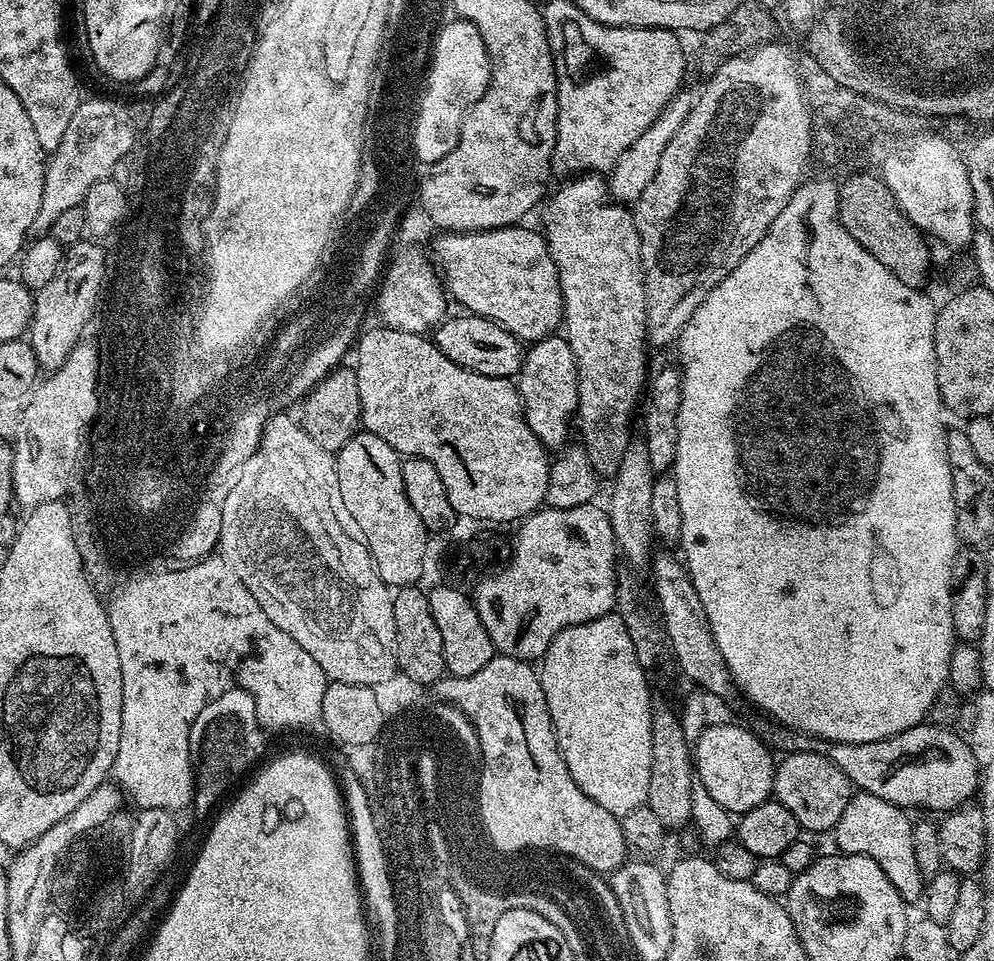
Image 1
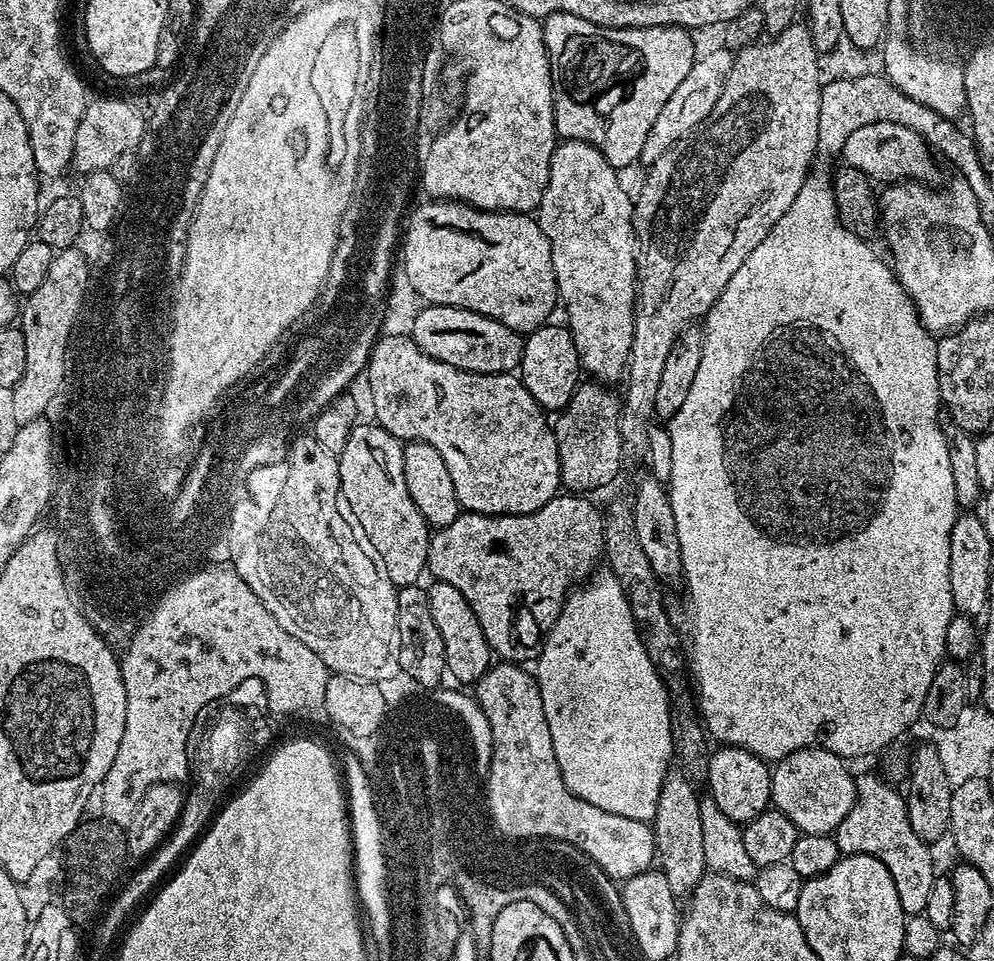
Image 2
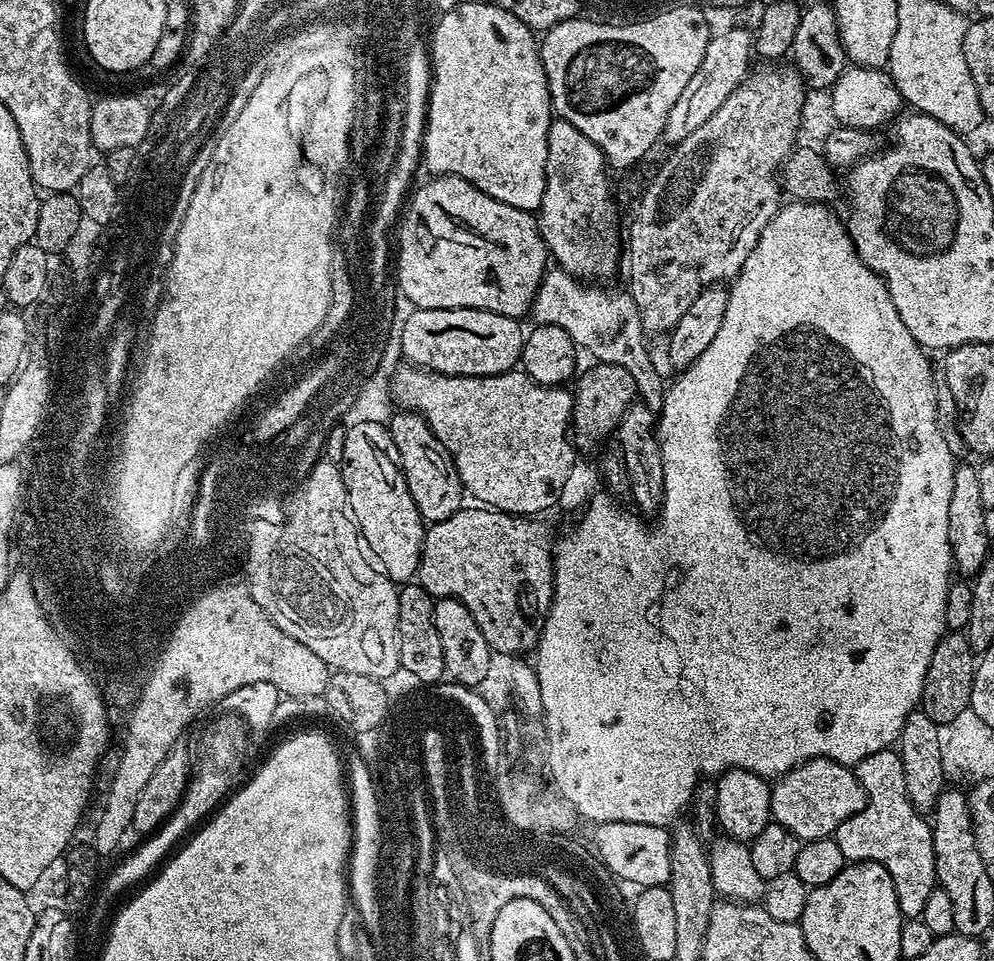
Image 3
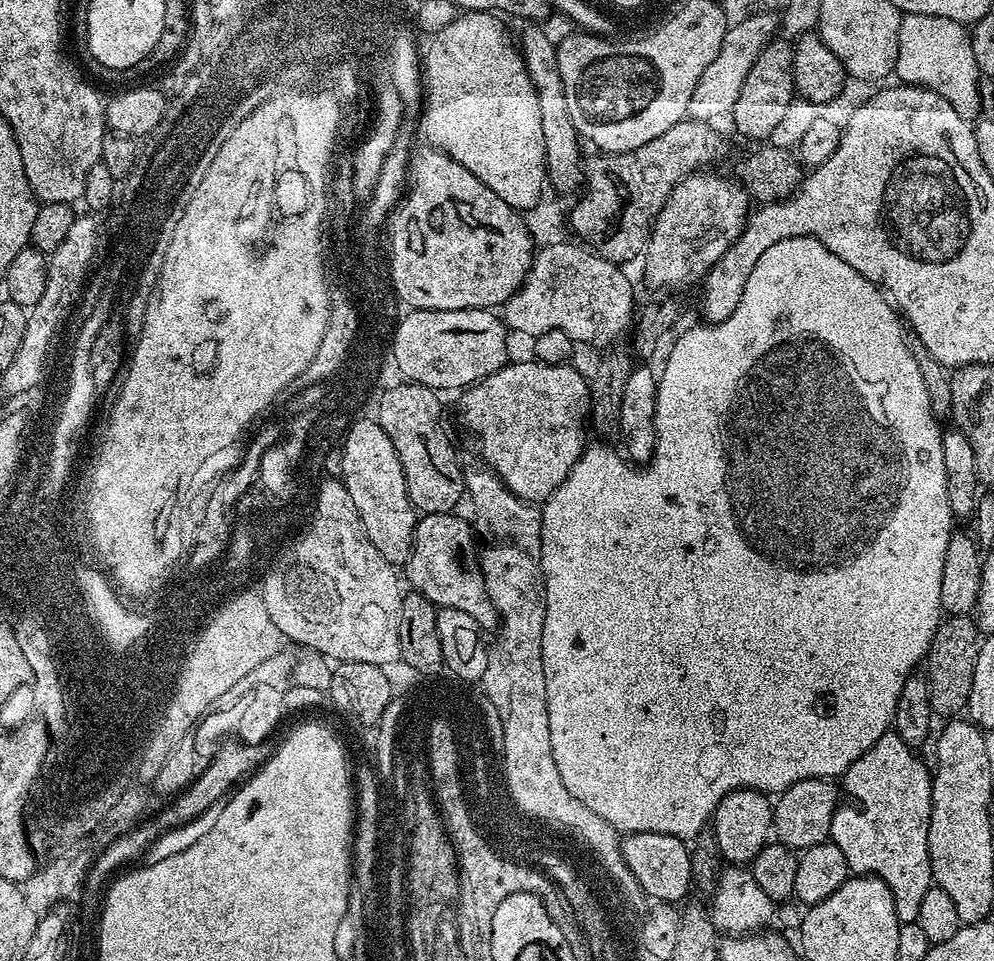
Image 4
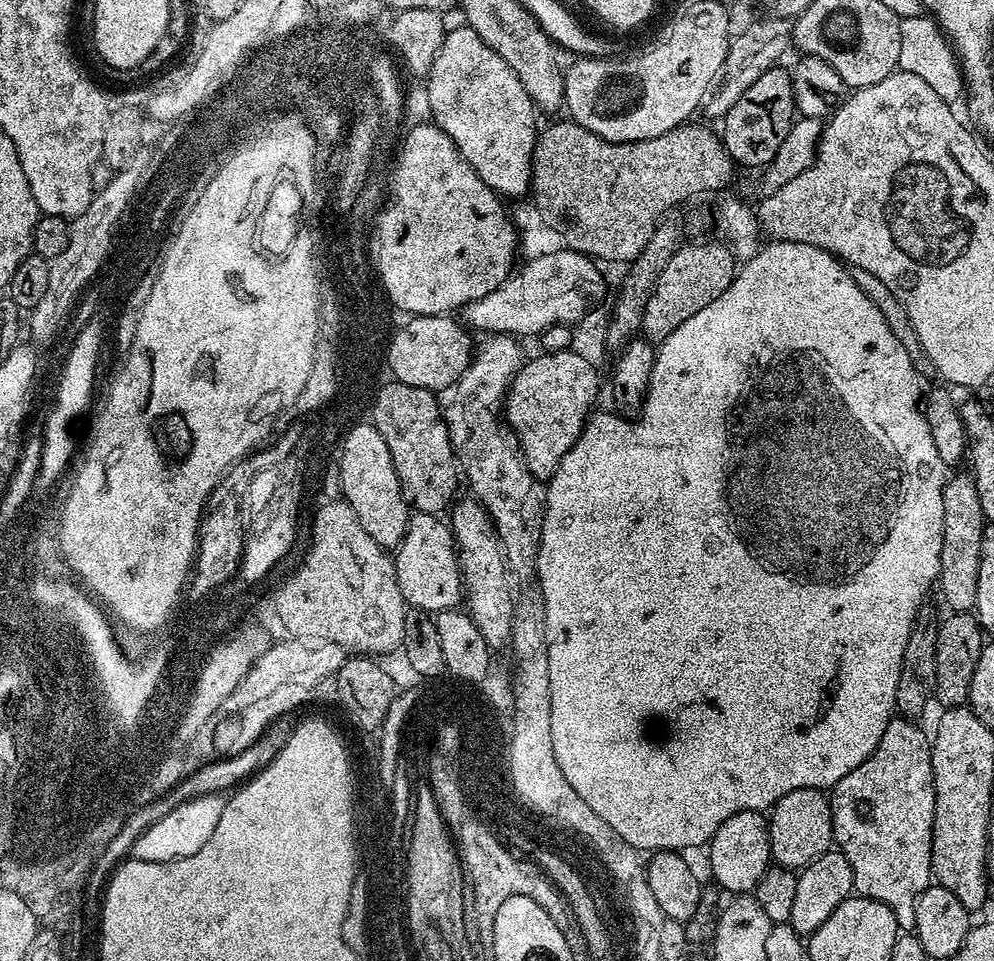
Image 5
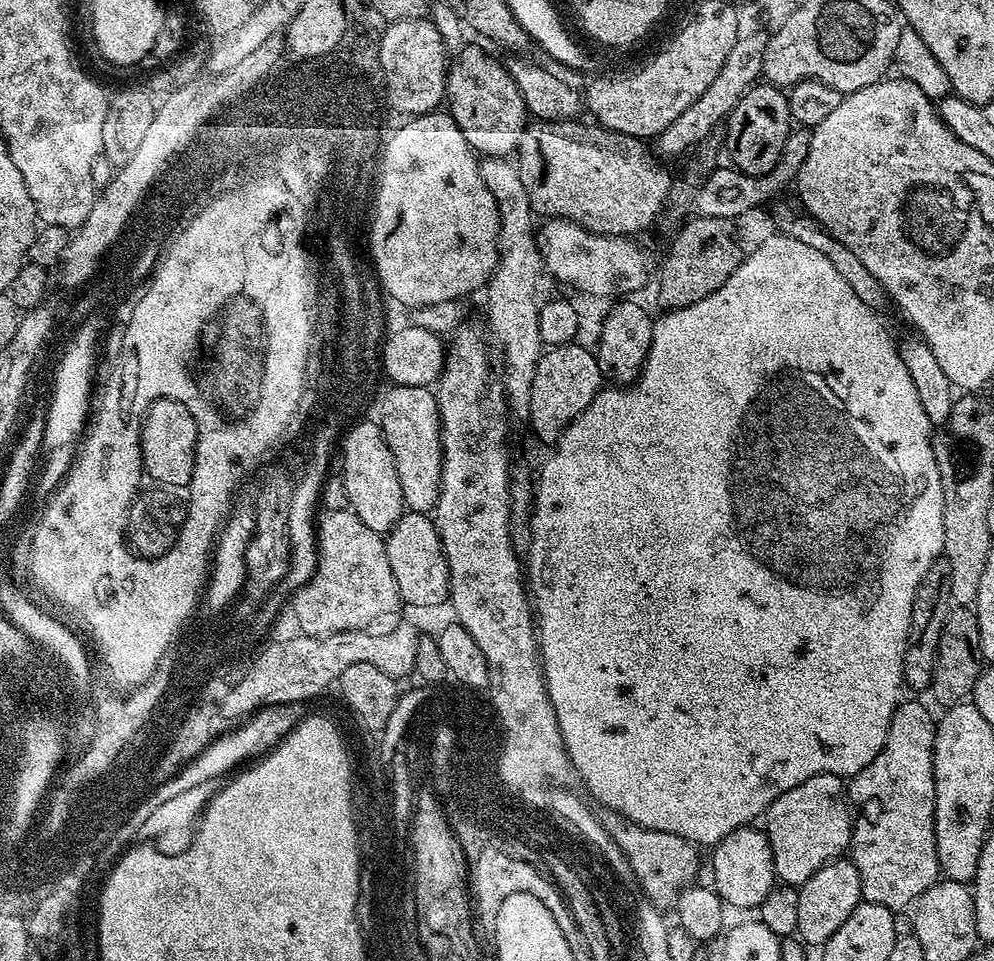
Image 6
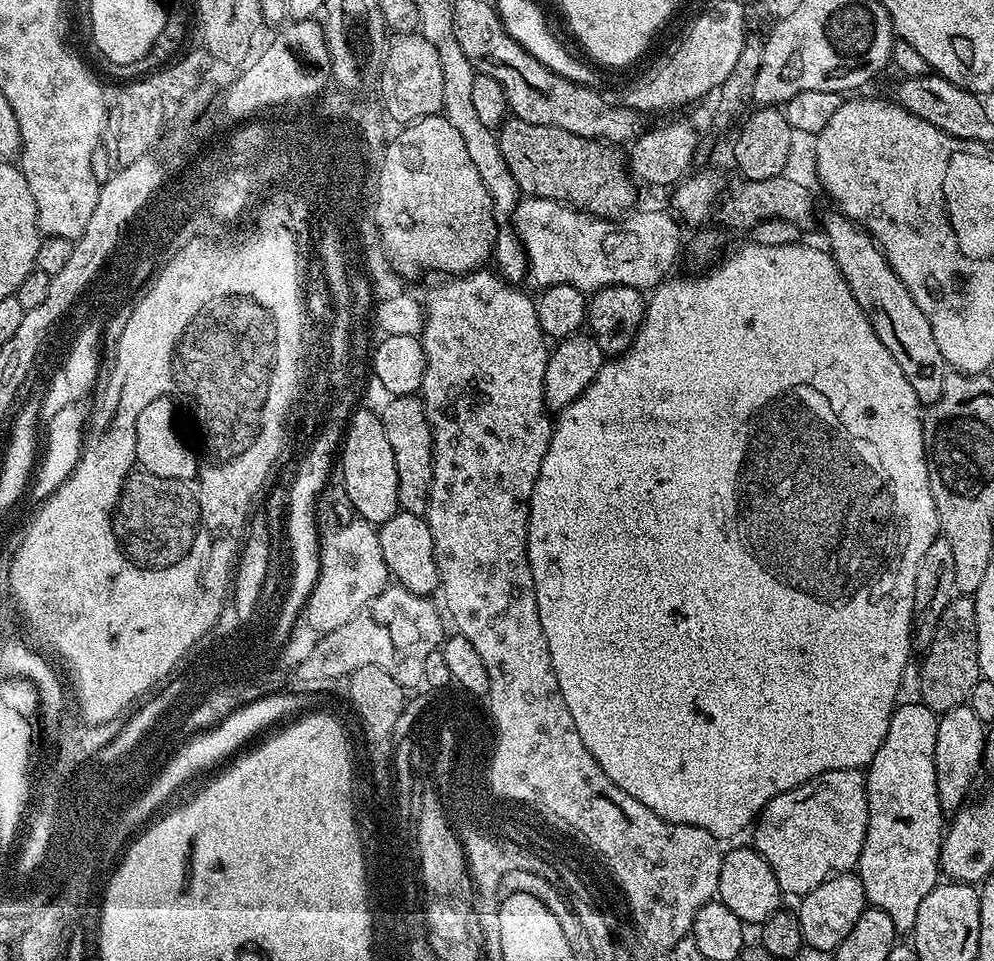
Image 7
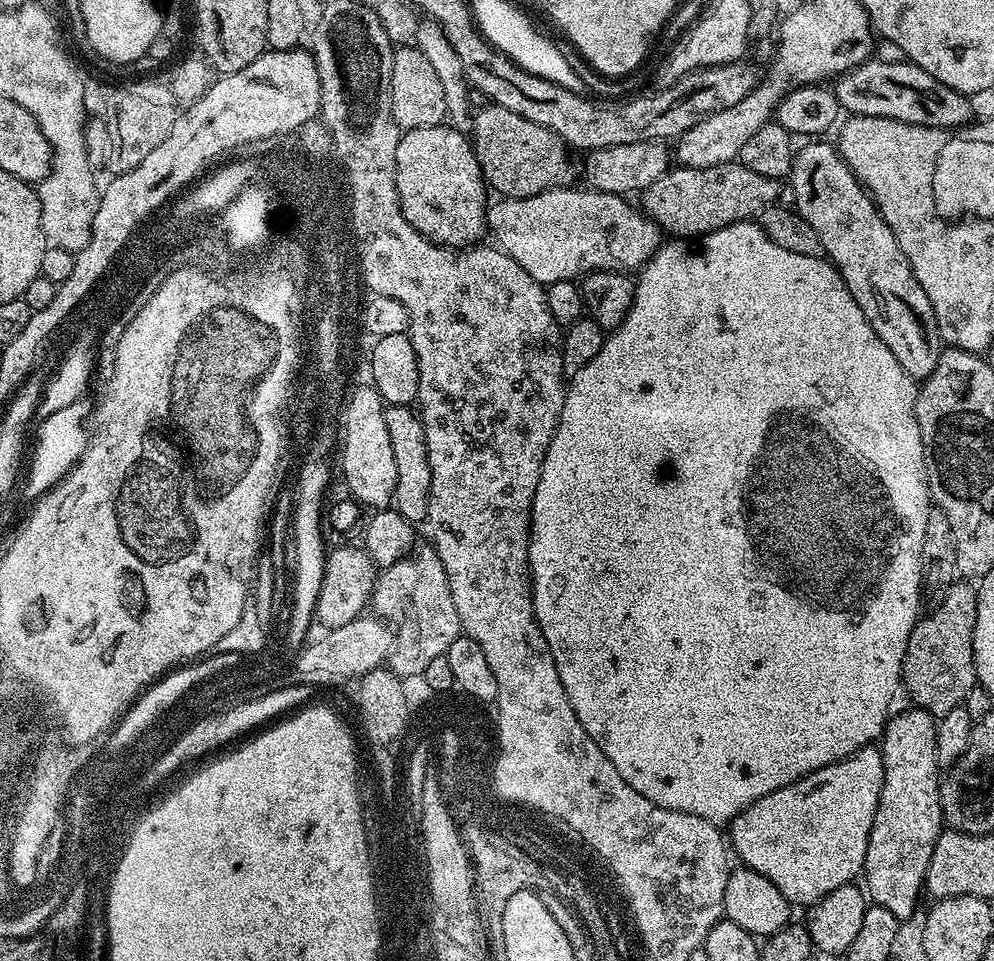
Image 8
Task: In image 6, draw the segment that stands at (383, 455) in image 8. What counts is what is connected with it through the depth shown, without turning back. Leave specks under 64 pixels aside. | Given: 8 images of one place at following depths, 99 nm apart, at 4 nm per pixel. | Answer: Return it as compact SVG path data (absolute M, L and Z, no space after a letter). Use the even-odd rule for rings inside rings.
M379 423L356 424L343 433L344 470L342 477L348 495L348 508L370 526L370 530L381 534L391 532L406 509L402 498L402 486L398 482L398 470L394 470L394 458L390 446L386 446Z

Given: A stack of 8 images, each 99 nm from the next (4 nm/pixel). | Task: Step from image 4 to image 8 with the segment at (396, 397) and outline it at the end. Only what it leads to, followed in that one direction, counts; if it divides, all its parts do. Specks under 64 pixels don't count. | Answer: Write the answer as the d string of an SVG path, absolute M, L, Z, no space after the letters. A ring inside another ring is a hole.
M390 404L385 407L386 431L390 434L390 447L394 449L394 463L398 469L398 482L394 482L391 507L413 526L420 526L428 519L430 506L430 478L432 467L426 450L424 423L409 405Z

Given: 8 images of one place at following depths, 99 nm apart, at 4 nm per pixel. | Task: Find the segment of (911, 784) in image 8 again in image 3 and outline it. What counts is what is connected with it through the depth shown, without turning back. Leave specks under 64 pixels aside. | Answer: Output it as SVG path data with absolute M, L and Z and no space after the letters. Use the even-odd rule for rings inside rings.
M884 748L878 754L870 754L855 765L854 771L868 801L863 810L838 826L834 839L842 849L845 861L869 860L878 866L886 866L898 894L901 917L918 920L930 894L938 887L932 825L906 794L899 751Z

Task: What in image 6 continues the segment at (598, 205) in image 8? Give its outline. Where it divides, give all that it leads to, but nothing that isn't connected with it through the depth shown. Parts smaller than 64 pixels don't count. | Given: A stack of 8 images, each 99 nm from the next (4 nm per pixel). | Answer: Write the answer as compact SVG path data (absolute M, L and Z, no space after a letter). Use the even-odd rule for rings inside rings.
M549 219L544 229L539 229L538 243L540 253L544 259L544 271L550 277L585 292L588 296L616 296L612 298L624 298L629 294L636 294L640 287L648 280L648 275L653 275L652 256L639 244L639 239L631 236L603 236L594 234L577 224L571 224L569 220Z

